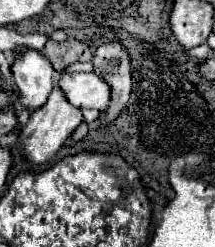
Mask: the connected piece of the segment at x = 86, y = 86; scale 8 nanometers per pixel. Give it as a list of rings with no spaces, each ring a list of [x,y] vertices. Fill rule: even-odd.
[[[74,73],[58,79],[60,89],[66,93],[74,107],[106,111],[112,99],[112,87],[96,73]]]

